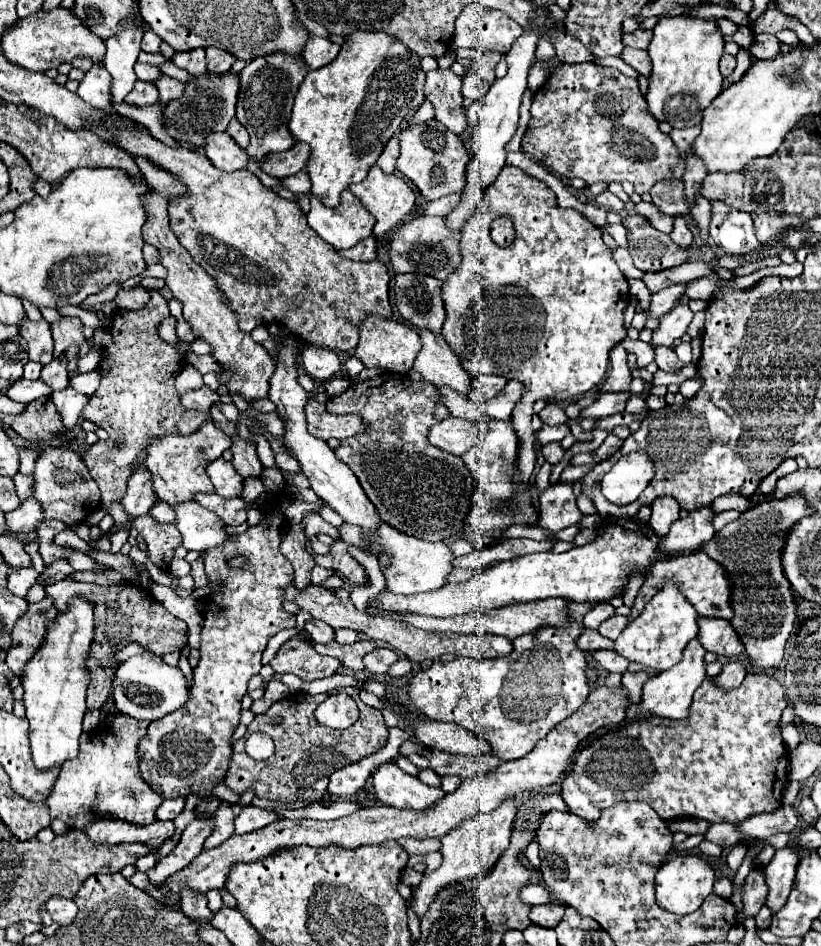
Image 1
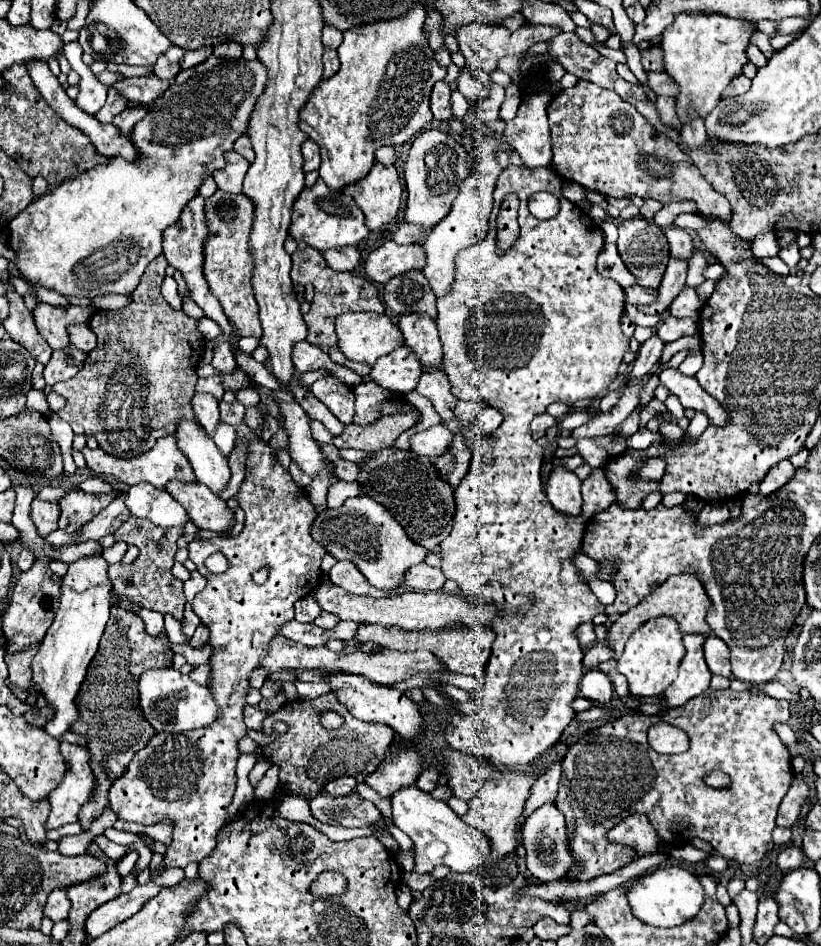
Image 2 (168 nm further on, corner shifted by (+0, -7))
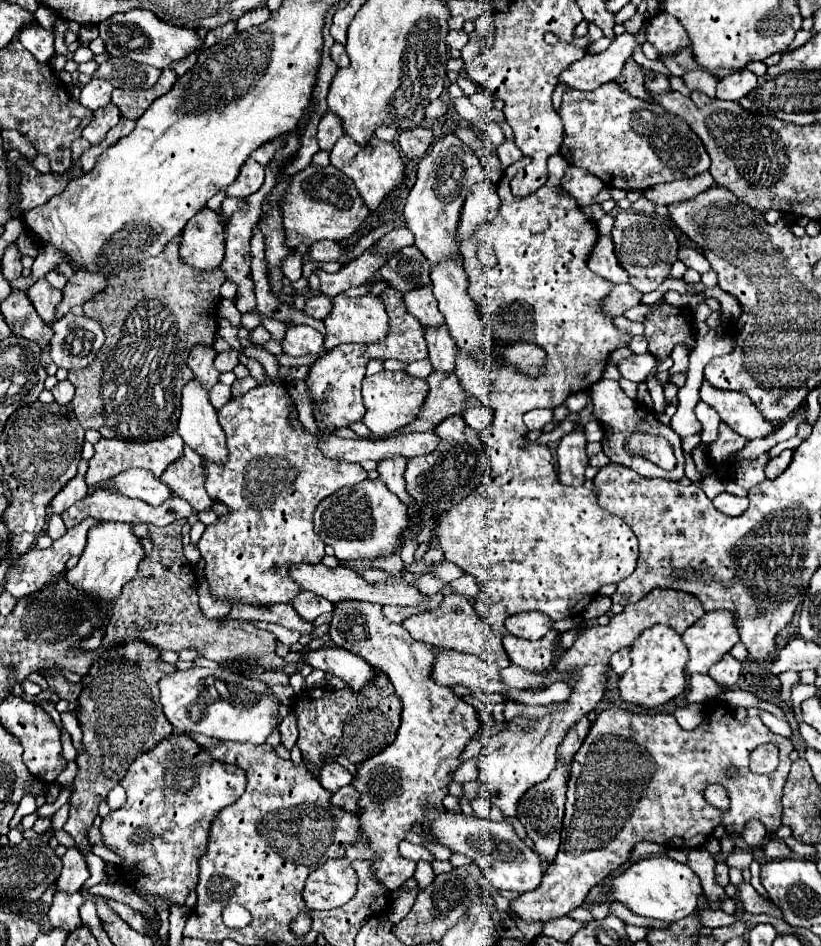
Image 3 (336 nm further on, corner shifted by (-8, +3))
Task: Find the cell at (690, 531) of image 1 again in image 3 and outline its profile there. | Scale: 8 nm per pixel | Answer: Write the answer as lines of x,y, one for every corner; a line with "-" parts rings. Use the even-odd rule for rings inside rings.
720,493
714,499
714,505
718,507
718,511
722,511
730,517
736,517
736,515
742,515
744,509
748,507
748,499
746,497
736,497
736,495
730,495
730,493

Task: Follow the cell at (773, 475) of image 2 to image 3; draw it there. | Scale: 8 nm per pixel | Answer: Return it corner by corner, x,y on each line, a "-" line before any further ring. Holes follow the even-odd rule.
786,449
786,451
782,451
778,457
770,459
768,465
766,465
766,477
768,477
768,479
776,479
776,477
788,467
788,463
792,461
792,453
794,453
794,451

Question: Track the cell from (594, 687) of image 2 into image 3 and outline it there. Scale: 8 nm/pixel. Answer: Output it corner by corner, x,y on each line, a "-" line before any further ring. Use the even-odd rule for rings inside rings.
610,701
608,709
596,715
580,751
574,755
568,779
566,793
566,815
562,827
562,845
556,859
550,863
542,883
518,899
510,901
510,909
526,919
526,921
548,921
554,917
568,915
572,909
584,903
586,893
600,881
604,881
612,871
616,871
622,863
628,861
632,847
638,841
654,841
668,847
692,849
700,847
708,841
712,829
718,823
724,823
728,835
736,837
742,833
748,821
758,819
766,827
766,837
774,839
776,829
782,825
782,789
784,781
790,773
790,753
794,745
790,739
774,735
760,719
750,717
738,721
734,713
722,701
708,701
704,705
702,723
686,731
678,725
676,717
670,713
630,713
-
762,743
776,743
780,749
780,765
770,775
756,775
748,769
750,753
-
728,765
734,765
740,773
738,777
728,777
724,771
-
716,783
728,791
730,809
728,813
720,813
716,807
708,805
704,799
706,785

